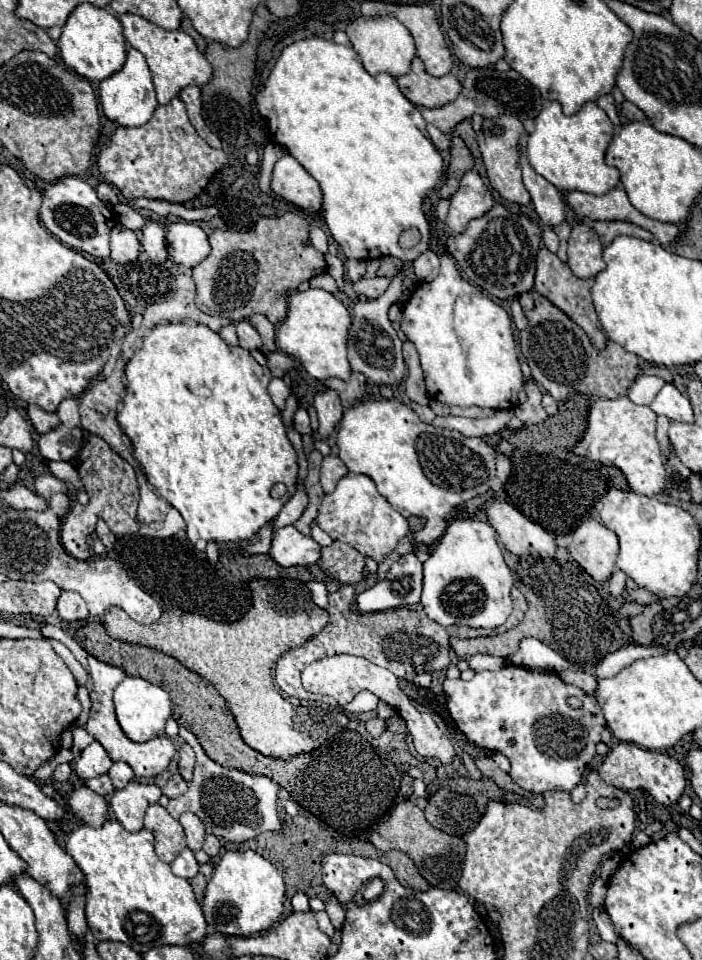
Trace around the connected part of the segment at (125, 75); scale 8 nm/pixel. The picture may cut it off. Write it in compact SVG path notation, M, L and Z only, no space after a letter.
M133 47L127 49L127 61L125 61L123 69L101 81L99 99L101 99L103 113L111 121L117 121L123 127L139 127L139 125L145 125L151 119L151 115L157 107L157 95L155 95L149 65L147 65L141 51L137 51Z

